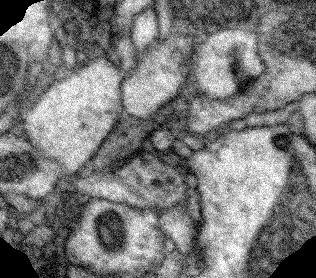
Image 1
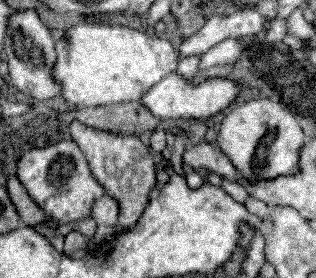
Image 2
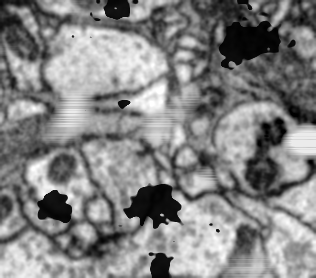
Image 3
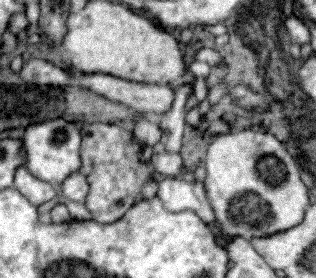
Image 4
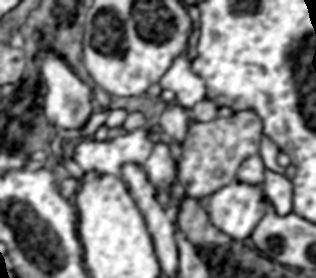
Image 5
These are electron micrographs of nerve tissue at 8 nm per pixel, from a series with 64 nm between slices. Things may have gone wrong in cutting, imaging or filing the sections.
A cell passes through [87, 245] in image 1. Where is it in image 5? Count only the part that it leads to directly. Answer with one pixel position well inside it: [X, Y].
[236, 209]

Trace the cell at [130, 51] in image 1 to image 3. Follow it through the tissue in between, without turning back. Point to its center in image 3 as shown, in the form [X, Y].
[183, 71]

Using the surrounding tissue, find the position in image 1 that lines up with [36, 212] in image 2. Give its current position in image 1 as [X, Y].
[122, 277]

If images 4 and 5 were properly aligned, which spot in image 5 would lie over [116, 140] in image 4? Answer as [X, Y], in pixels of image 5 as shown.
[188, 169]

